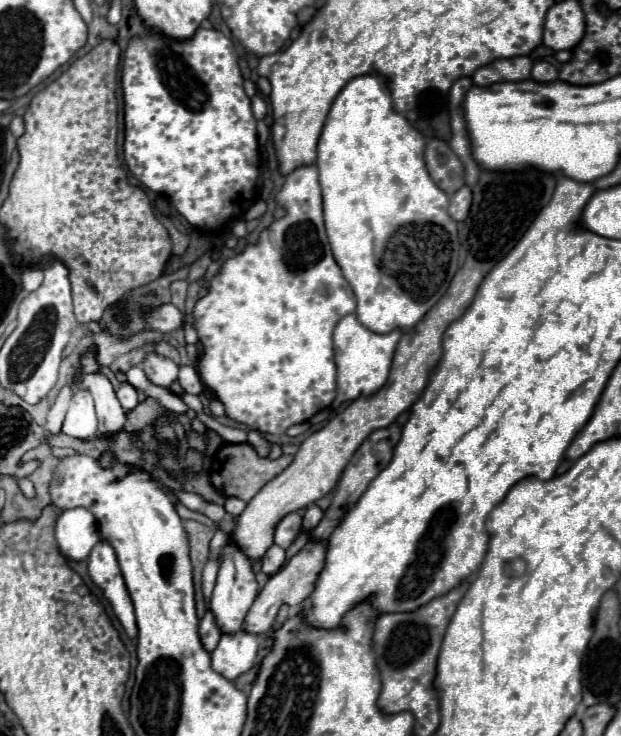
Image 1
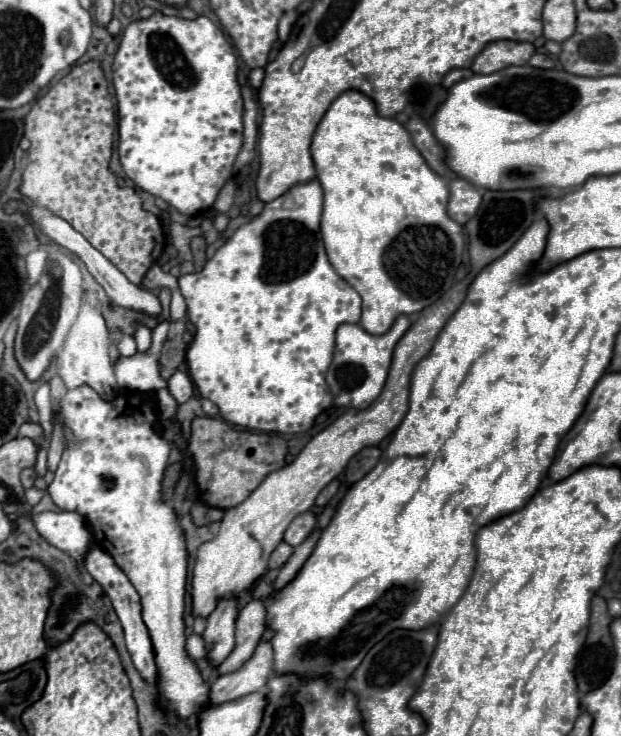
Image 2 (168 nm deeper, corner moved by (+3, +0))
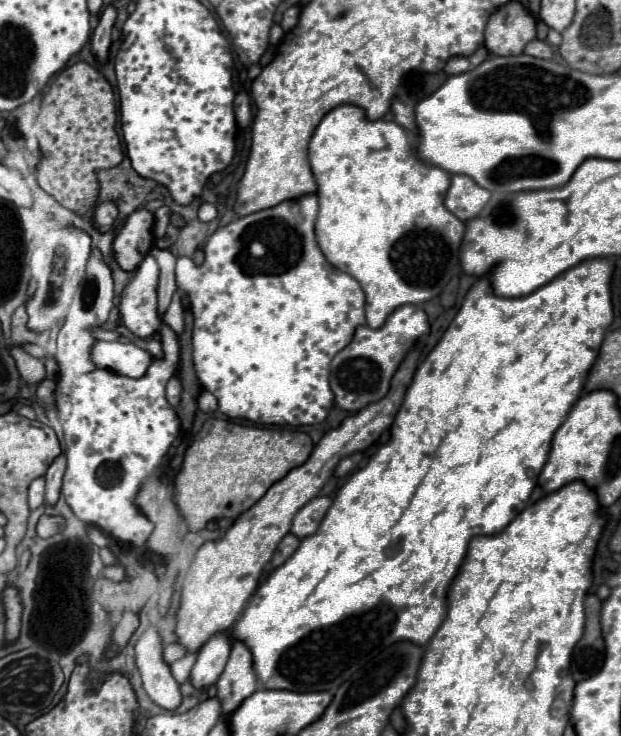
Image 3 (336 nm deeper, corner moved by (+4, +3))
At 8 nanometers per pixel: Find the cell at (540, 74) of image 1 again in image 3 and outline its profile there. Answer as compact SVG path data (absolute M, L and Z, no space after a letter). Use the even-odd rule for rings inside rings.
M532 39L526 47L524 47L526 55L536 55L540 59L552 59L552 47L546 41L540 39Z

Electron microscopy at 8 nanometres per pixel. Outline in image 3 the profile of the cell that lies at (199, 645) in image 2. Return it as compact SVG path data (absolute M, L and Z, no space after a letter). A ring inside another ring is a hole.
M172 643L172 645L166 645L164 647L164 651L162 651L162 657L164 657L164 663L168 663L168 665L172 665L176 659L180 659L180 657L184 657L186 655L186 651L178 645L178 643Z

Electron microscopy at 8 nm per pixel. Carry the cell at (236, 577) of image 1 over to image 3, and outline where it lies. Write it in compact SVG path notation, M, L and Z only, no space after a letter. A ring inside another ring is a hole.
M226 633L214 635L198 653L198 659L192 667L190 683L196 689L208 689L210 685L216 685L218 677L222 675L226 661L230 655L230 639Z

